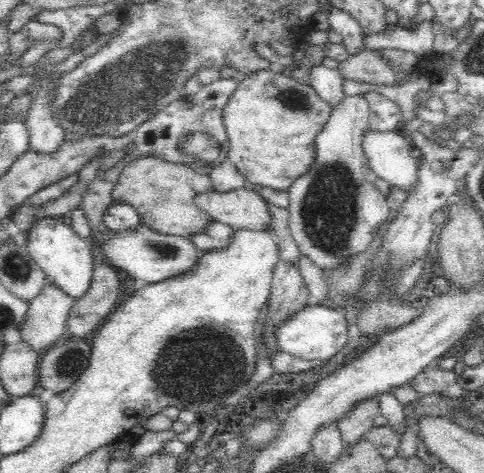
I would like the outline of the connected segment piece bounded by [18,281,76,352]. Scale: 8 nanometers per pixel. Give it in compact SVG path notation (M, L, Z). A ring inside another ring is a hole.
M47 281L42 290L29 302L27 320L18 328L21 340L30 344L34 351L48 350L67 337L65 330L67 319L74 305L75 298L64 293L58 286Z

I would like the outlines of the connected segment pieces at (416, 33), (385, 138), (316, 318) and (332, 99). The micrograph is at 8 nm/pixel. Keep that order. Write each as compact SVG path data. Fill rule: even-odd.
M430 18L424 20L413 31L397 24L388 24L380 32L363 38L363 49L401 49L412 51L422 60L433 52L434 33Z
M364 130L362 148L373 172L392 187L412 194L418 186L418 162L411 140L401 130Z
M308 302L300 312L280 322L275 328L277 350L299 356L304 360L328 361L347 343L348 322L344 311Z
M323 63L312 66L309 82L311 87L334 108L345 96L342 75L337 69L326 67Z

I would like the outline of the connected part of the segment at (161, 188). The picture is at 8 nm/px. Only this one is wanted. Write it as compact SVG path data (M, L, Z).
M142 155L141 157L135 157L130 164L124 166L122 174L120 174L116 185L113 187L111 196L114 202L132 206L141 217L142 223L152 228L155 232L172 236L182 236L189 239L192 236L196 236L196 234L206 232L206 228L212 222L212 218L202 210L199 210L195 204L196 196L206 194L210 190L214 190L214 186L211 184L206 171L198 171L183 163L171 164L168 161L156 159L154 156Z

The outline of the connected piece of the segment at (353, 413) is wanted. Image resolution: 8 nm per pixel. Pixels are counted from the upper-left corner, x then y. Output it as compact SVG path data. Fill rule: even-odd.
M379 396L357 402L351 411L345 412L337 422L338 431L342 435L342 446L352 448L355 442L372 427L374 418L380 414L378 409Z

